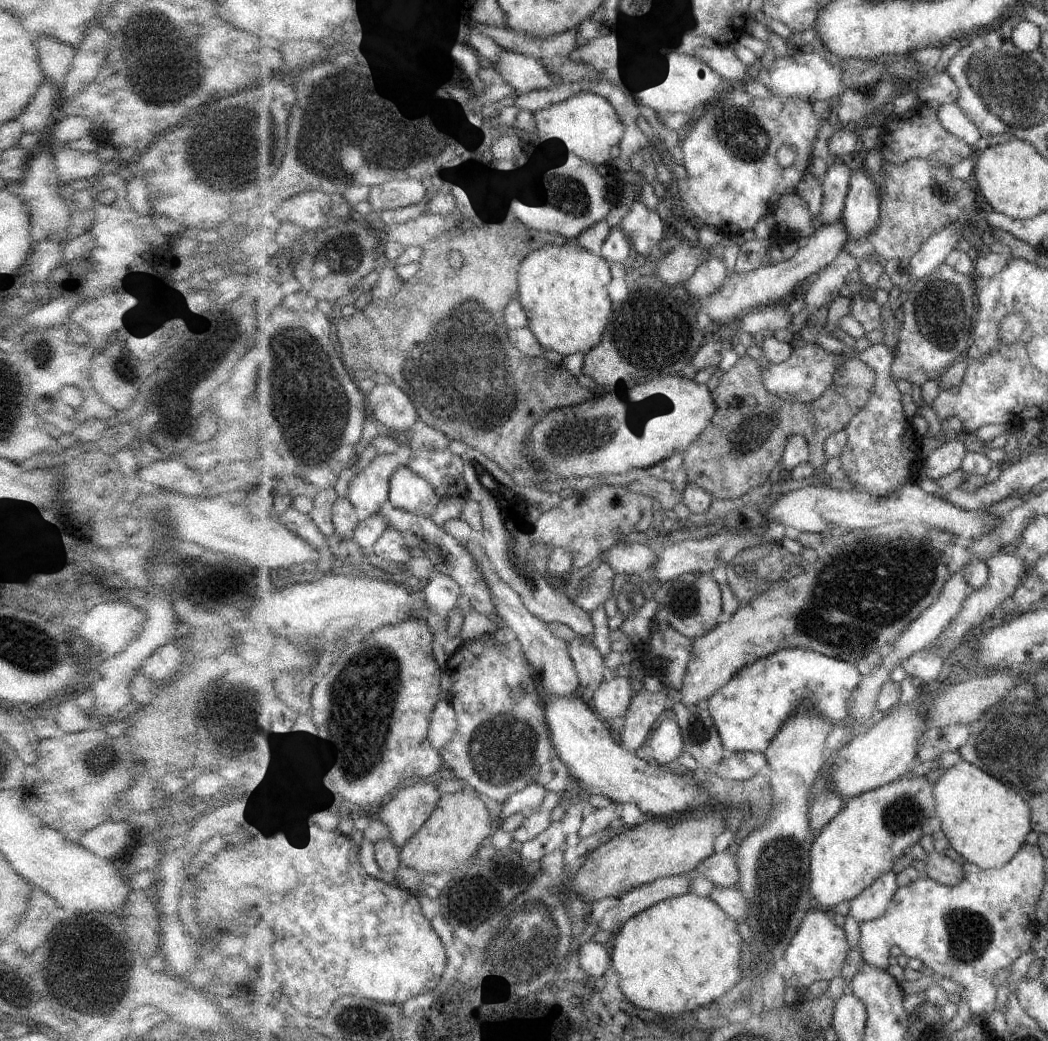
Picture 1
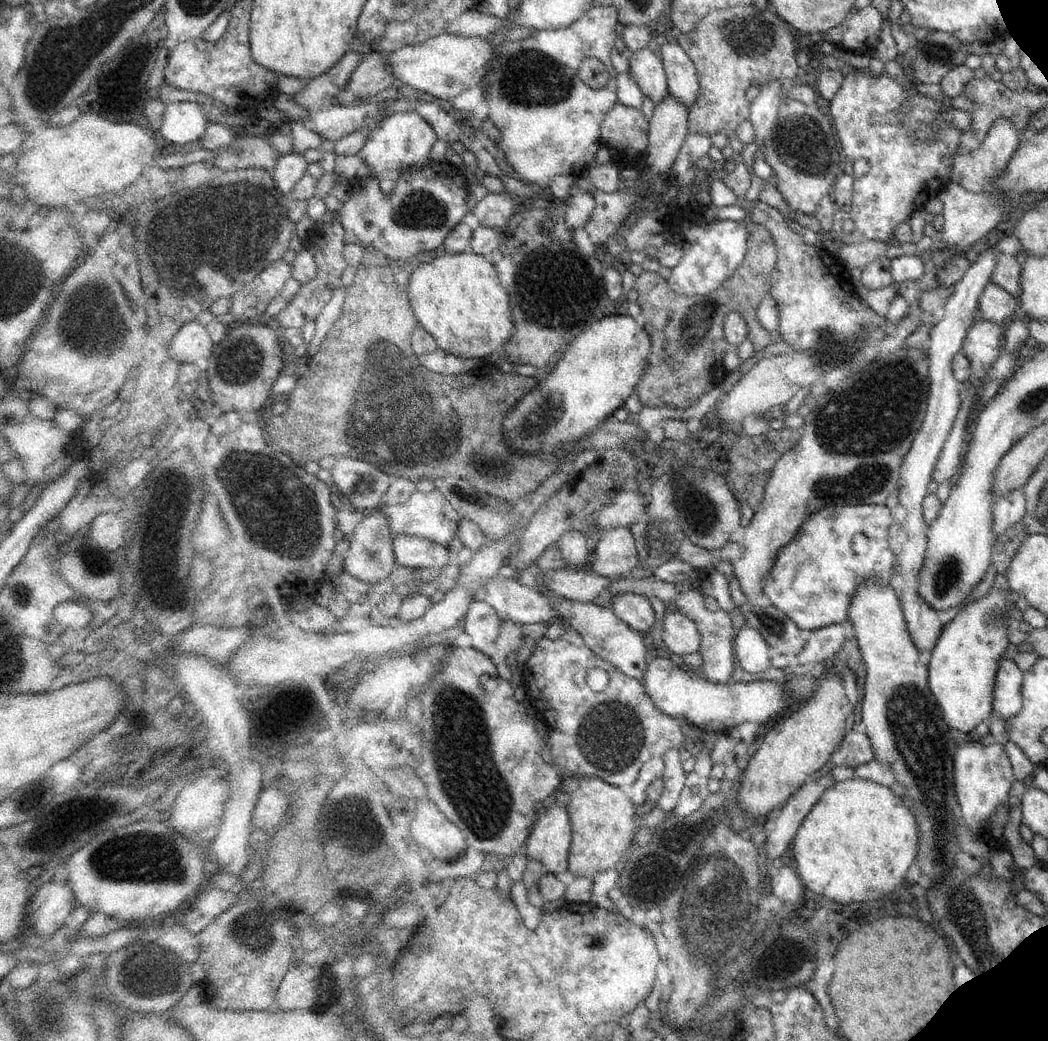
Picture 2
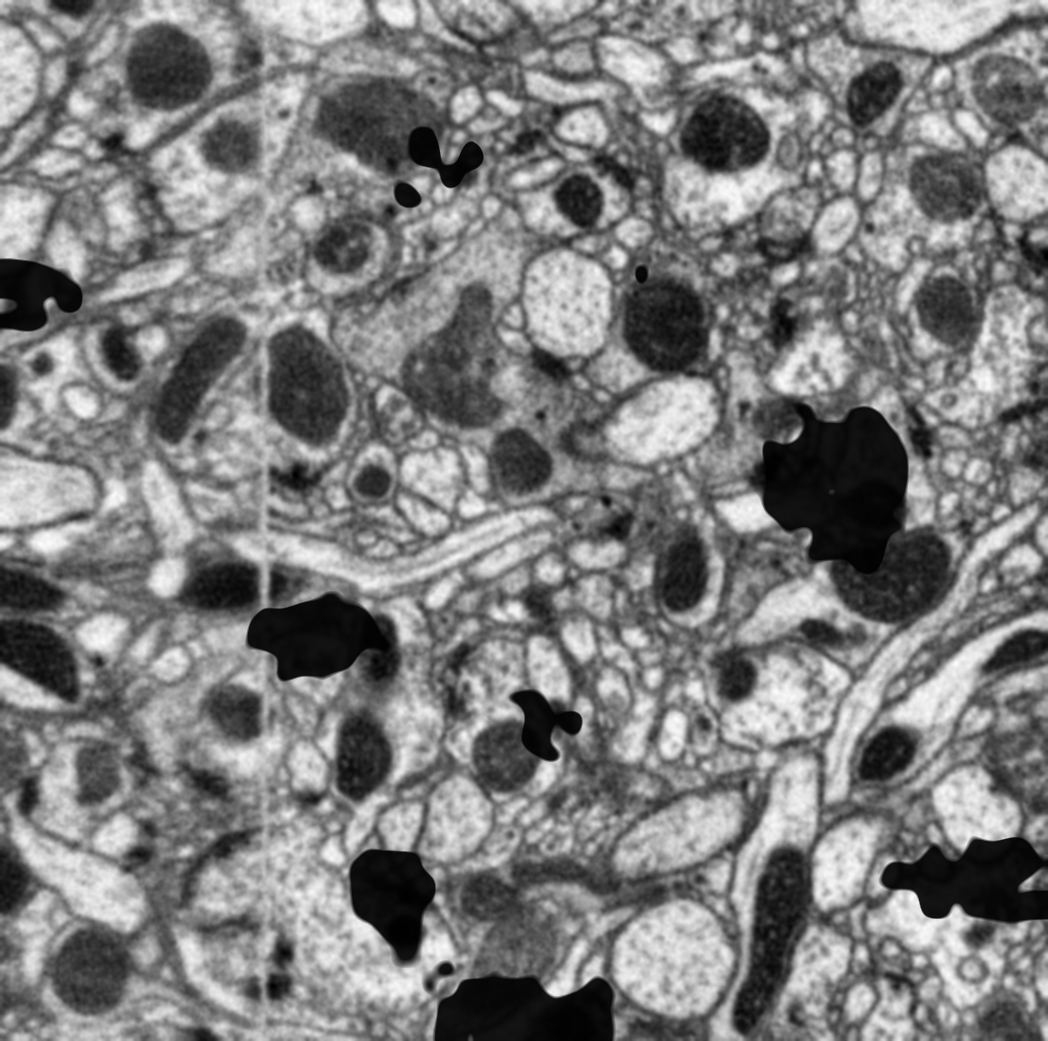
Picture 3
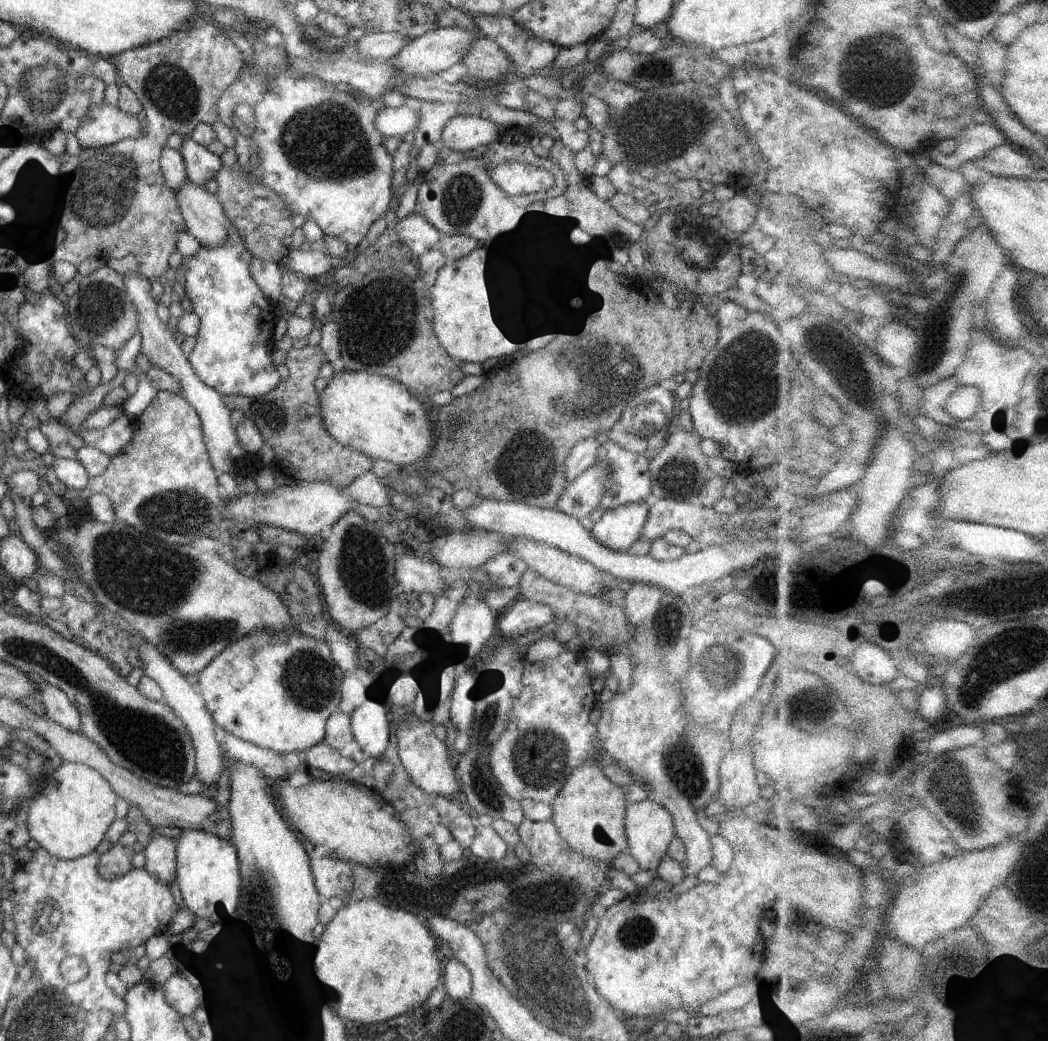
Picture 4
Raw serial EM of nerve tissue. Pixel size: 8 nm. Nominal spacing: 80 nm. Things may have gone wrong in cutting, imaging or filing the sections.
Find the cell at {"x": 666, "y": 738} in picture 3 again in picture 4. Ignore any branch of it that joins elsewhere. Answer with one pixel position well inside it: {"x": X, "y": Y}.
{"x": 369, "y": 727}

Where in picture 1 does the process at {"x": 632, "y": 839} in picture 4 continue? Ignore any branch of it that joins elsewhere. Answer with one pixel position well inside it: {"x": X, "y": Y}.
{"x": 412, "y": 807}

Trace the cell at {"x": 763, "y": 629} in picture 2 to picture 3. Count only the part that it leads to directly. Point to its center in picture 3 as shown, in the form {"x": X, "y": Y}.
{"x": 705, "y": 726}

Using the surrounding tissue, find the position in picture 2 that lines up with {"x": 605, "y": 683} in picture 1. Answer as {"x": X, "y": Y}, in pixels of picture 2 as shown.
{"x": 670, "y": 629}

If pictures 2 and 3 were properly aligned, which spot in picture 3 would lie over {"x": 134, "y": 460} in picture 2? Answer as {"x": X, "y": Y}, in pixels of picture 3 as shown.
{"x": 203, "y": 290}

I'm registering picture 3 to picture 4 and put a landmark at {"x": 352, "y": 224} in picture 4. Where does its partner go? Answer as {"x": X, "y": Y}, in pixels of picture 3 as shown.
{"x": 695, "y": 224}

